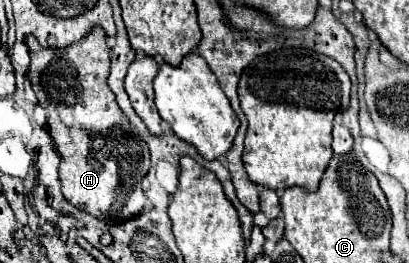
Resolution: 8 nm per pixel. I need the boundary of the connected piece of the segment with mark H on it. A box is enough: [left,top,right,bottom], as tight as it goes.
[26,26,150,224]

